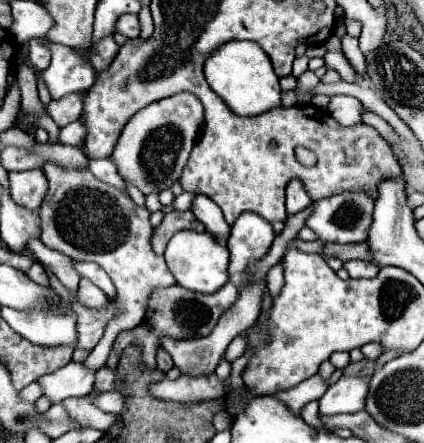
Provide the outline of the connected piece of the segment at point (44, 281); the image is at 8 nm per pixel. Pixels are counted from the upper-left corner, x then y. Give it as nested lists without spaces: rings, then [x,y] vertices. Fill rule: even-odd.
[[[33,262],[32,266],[28,269],[26,274],[34,282],[42,286],[49,286],[49,278],[40,262]]]

